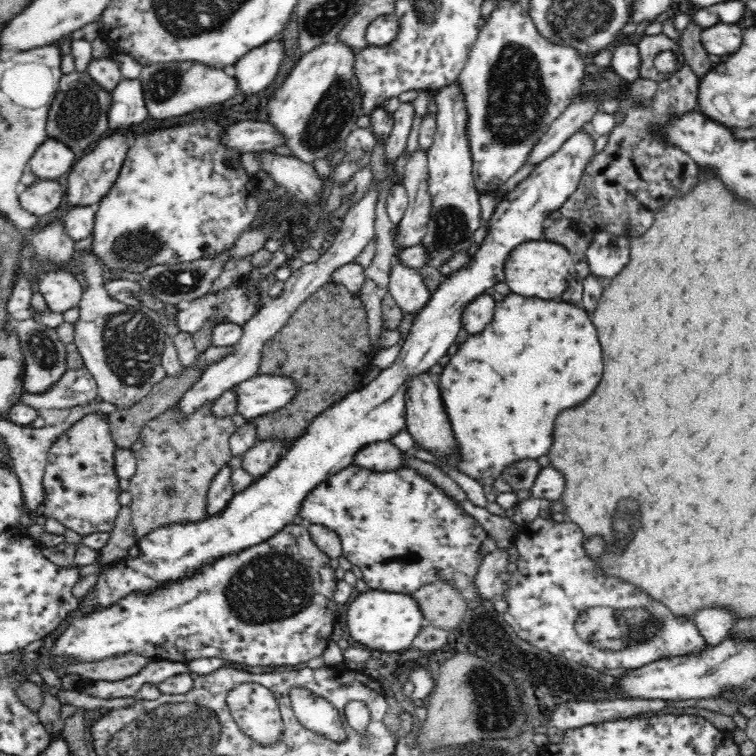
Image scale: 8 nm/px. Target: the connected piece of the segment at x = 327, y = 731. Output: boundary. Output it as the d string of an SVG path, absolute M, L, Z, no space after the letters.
M294 687L289 690L289 699L297 721L310 732L332 741L345 740L347 733L342 727L340 711L324 697L306 687Z

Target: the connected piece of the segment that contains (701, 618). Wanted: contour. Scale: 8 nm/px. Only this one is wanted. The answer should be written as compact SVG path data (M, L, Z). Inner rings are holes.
M706 608L706 610L700 610L694 622L707 646L714 648L714 646L722 644L722 640L726 640L728 629L732 628L736 619L725 610Z

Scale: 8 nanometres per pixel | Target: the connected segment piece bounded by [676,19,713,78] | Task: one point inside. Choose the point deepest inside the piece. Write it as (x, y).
(696, 56)

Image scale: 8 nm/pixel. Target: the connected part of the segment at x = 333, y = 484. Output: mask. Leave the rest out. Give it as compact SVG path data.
M354 462L310 489L302 499L298 515L305 525L318 524L338 533L343 556L360 568L370 589L408 595L425 584L442 580L453 584L464 595L468 608L484 602L475 595L471 580L482 560L478 548L487 536L478 521L464 513L464 508L460 509L454 501L444 497L442 491L410 467L380 473Z

